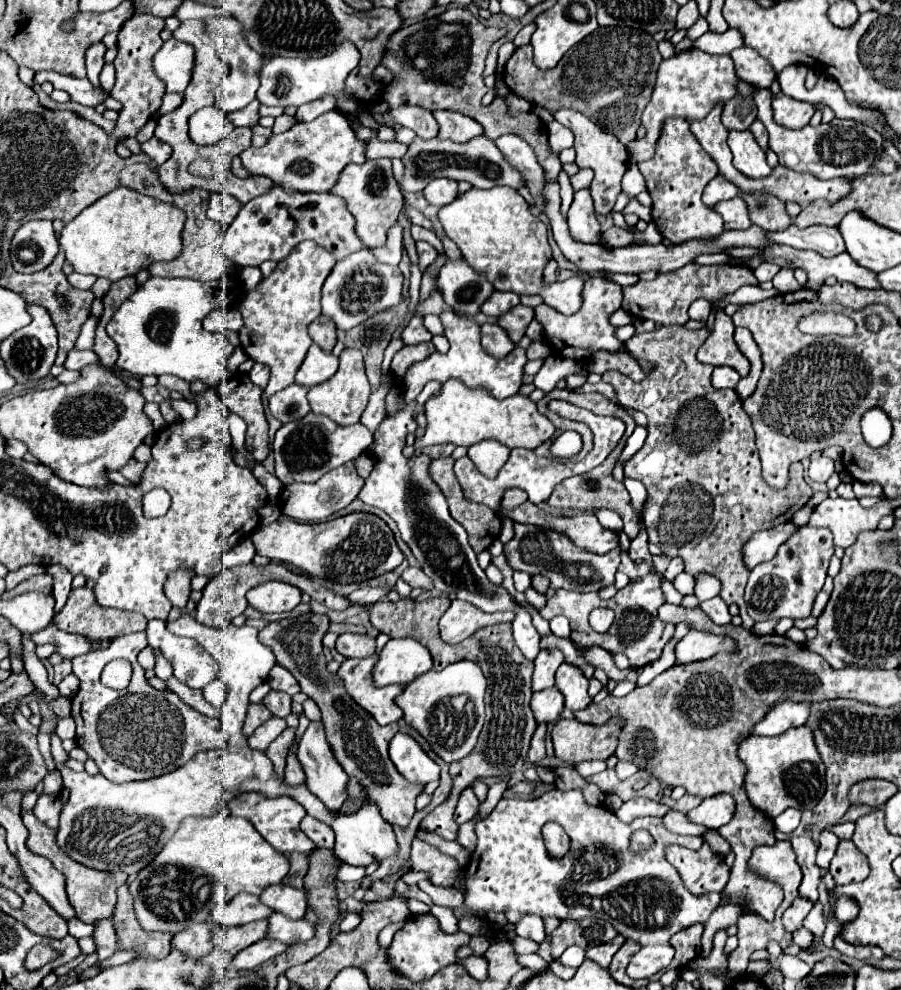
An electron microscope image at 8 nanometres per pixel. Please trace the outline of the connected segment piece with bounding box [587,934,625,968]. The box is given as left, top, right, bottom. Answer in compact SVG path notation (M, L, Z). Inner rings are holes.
M617 934L611 942L605 942L605 944L599 944L599 946L595 946L595 948L587 950L587 958L589 958L589 960L595 960L595 962L601 964L603 968L609 968L613 954L621 948L623 942L625 942L625 938L623 938L621 934Z

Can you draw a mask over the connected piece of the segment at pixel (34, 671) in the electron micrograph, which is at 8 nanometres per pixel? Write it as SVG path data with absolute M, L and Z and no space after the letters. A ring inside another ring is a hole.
M23 634L22 643L24 646L23 663L24 669L29 674L36 688L45 692L49 700L59 696L58 688L48 680L47 670L35 653L36 644L30 636Z

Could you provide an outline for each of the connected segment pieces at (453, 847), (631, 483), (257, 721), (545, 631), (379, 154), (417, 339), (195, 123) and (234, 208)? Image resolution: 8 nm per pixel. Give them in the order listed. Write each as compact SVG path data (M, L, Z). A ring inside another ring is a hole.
M419 832L419 836L423 838L423 840L427 840L431 846L435 846L439 852L443 852L443 854L447 854L447 856L453 856L453 858L457 858L457 862L461 864L461 868L465 868L467 866L467 860L469 860L469 852L459 844L459 842L447 842L447 840L441 840L439 836L435 836L435 834L425 834L425 832Z
M625 478L625 480L623 480L623 484L625 484L627 492L631 494L631 502L633 502L635 510L642 510L645 496L647 496L645 486L643 486L641 482L637 482L637 480L631 480L631 478Z
M251 704L247 718L245 718L245 726L243 726L243 734L251 736L253 730L257 730L259 726L272 716L271 712L263 706L263 704Z
M522 605L522 606L524 606L529 611L532 617L532 623L536 627L536 630L539 632L541 637L551 634L549 621L544 619L540 615L539 611L536 611L530 606L528 607L528 605Z
M377 138L365 142L365 158L377 160L377 158L403 158L401 154L407 152L407 146L399 142L379 142Z
M415 314L409 322L409 326L401 332L403 342L405 344L421 344L421 342L429 342L433 336L429 334L429 330L423 326L423 316Z
M217 106L201 108L189 118L189 136L199 146L217 144L231 130L233 130L233 124L217 110Z
M213 192L211 194L211 202L209 202L209 218L219 222L223 230L227 230L231 226L231 222L235 220L237 212L241 210L241 204L229 196L229 194L219 194L219 192Z

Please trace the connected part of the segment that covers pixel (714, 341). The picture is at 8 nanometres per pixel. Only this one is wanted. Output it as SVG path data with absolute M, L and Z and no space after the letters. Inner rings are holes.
M721 310L715 316L715 326L703 348L699 348L699 360L713 366L731 366L741 376L749 372L749 362L739 352L735 340L733 340L735 326L729 316L725 316Z

